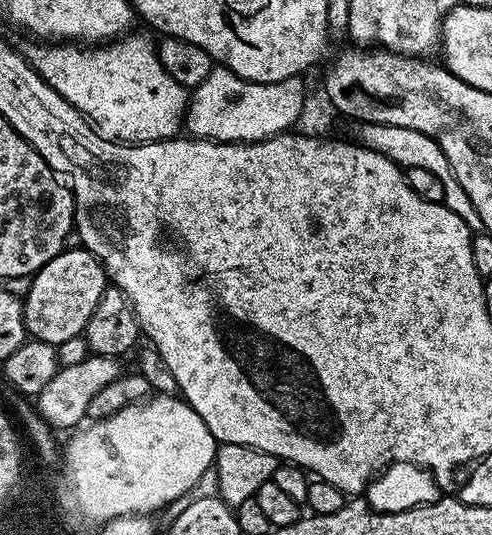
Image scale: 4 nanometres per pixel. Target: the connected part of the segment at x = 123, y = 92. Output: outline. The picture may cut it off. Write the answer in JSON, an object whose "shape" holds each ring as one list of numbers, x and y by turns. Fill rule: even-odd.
{"shape":[[126,34,121,38,99,43,97,46,83,46,78,42,50,42,45,46,38,46,42,48,34,48,31,52,28,52,28,59,30,65,40,74,40,78,44,78,44,82,48,82,48,86,52,86,52,90,56,90,56,94,60,94,60,98,64,98,72,106,76,106,76,110,80,110,82,115,85,116,106,139,125,142,127,144,152,144,155,140,169,140,177,137,186,119,188,90,180,82,176,82,176,78,172,78,172,74,168,74,168,70,164,70,164,66,160,62,153,43,150,45,142,36,130,35,131,34]]}

